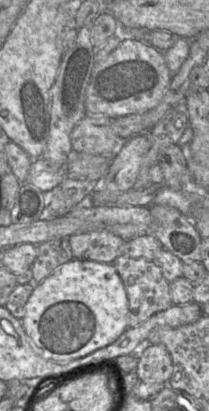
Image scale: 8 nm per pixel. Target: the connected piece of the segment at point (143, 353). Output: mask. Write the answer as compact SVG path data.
M163 344L143 345L138 353L136 374L140 381L167 383L173 372L172 357Z

